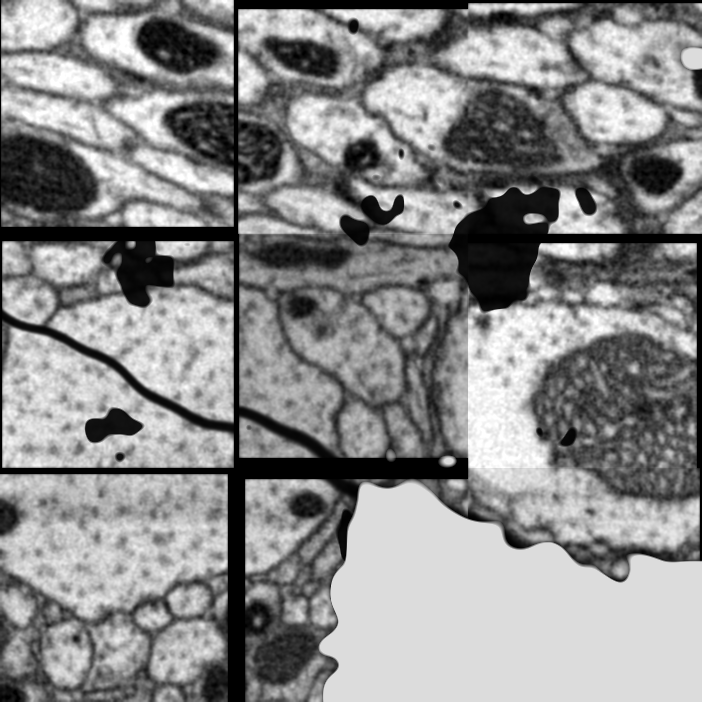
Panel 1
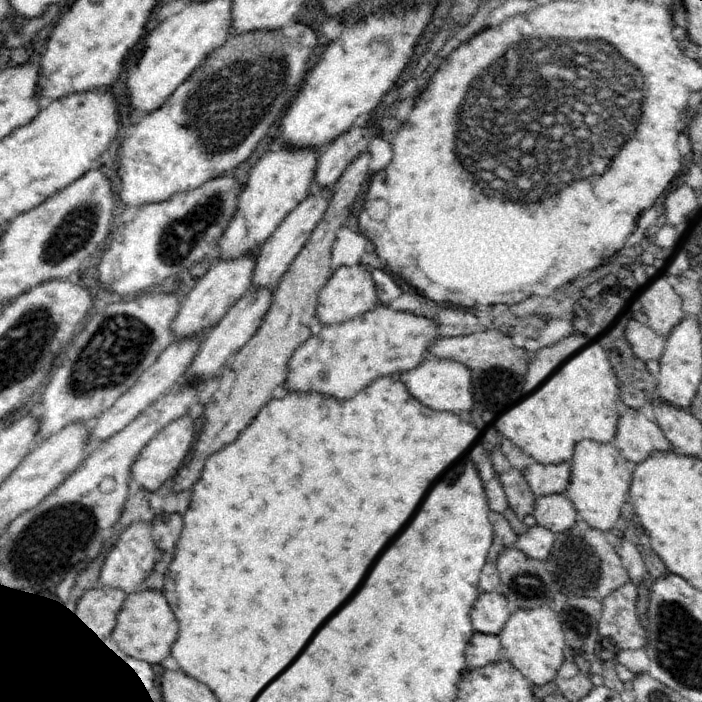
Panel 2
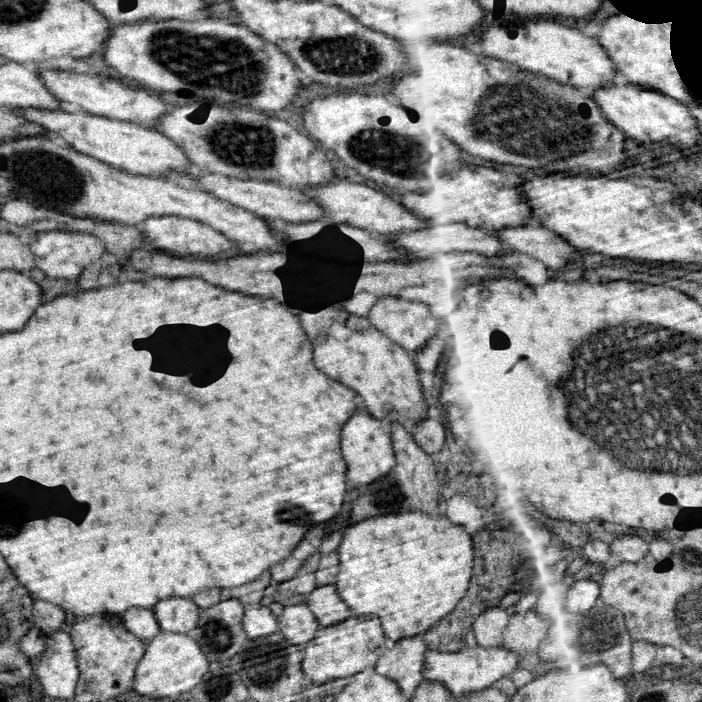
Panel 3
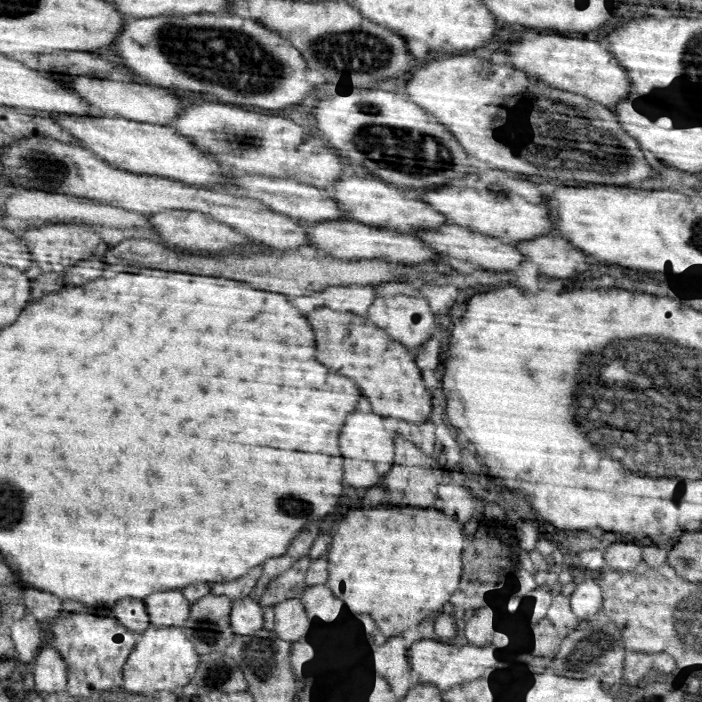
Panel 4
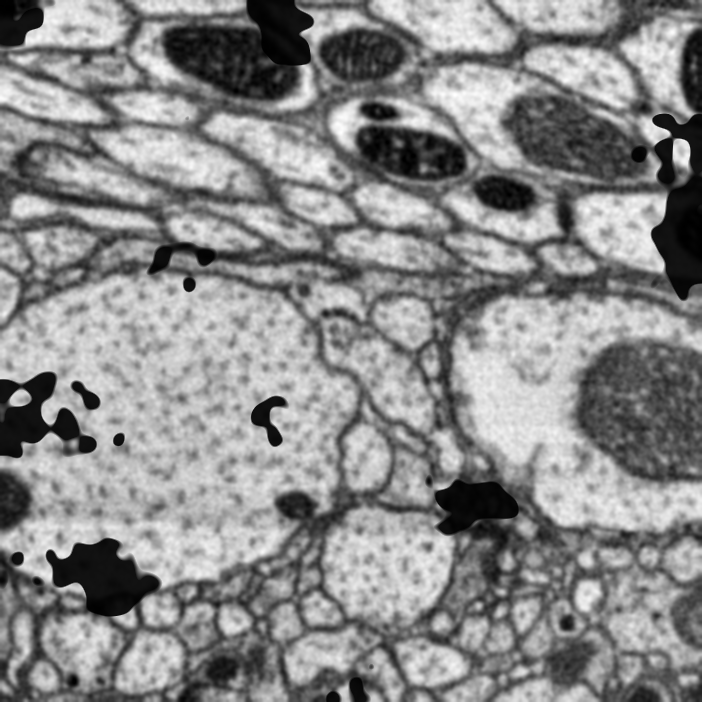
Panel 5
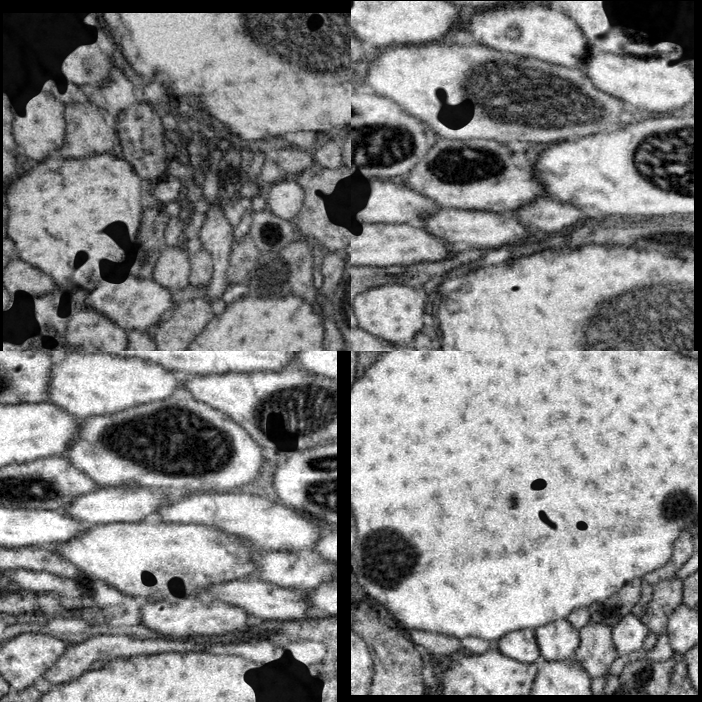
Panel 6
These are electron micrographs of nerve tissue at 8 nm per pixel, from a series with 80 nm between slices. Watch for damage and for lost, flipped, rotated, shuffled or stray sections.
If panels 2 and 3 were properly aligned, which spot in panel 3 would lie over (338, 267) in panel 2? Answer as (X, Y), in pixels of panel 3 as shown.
(423, 298)

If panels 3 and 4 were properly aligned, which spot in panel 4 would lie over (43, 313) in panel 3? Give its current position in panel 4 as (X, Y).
(41, 306)

